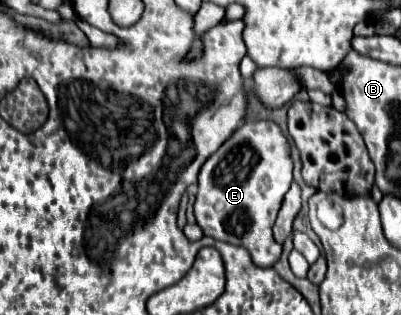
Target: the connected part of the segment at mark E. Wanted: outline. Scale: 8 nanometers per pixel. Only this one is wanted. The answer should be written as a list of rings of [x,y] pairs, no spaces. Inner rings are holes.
[[[258,120],[258,122],[244,122],[236,134],[224,142],[202,166],[198,174],[198,194],[194,202],[194,216],[198,226],[202,228],[204,236],[212,236],[216,240],[242,246],[250,252],[256,266],[274,266],[274,262],[282,254],[282,246],[272,236],[272,226],[276,214],[280,210],[282,198],[288,192],[292,182],[292,158],[290,158],[290,142],[282,134],[280,126],[272,120]]]

